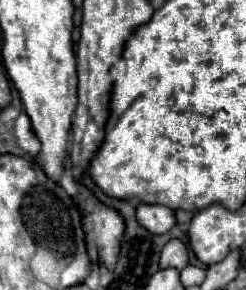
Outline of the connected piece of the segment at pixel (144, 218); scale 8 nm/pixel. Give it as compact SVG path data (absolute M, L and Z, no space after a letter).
M140 204L136 208L136 216L138 222L154 234L164 234L176 224L174 210L162 204Z

